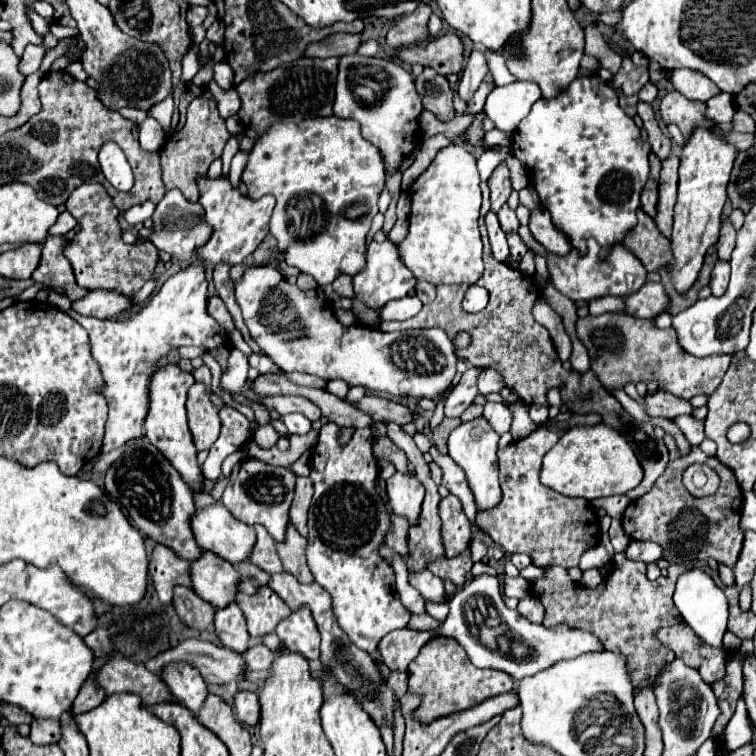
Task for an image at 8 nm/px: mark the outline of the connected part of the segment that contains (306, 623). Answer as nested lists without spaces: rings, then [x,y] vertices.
[[[307,607],[291,613],[287,619],[283,619],[275,633],[279,635],[279,639],[285,643],[285,647],[293,653],[303,655],[305,659],[313,661],[319,659],[319,631],[317,625],[311,617],[311,611]]]

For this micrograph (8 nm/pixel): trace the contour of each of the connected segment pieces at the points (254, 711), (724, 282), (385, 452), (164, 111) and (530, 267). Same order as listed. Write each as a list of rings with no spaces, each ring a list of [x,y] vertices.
[[[239,691],[235,695],[235,713],[239,721],[255,727],[259,723],[259,697],[251,691]]]
[[[717,261],[717,265],[713,267],[713,273],[711,273],[711,293],[715,297],[721,297],[725,291],[727,291],[727,285],[729,285],[729,263],[727,261]]]
[[[383,435],[383,437],[377,437],[375,441],[373,441],[373,455],[377,457],[377,459],[387,459],[387,461],[391,461],[395,467],[397,467],[397,471],[407,471],[407,457],[405,457],[405,453],[387,437],[387,435]]]
[[[171,95],[149,109],[149,117],[157,119],[161,123],[161,127],[165,129],[165,133],[171,131],[171,127],[169,127],[171,125],[171,115],[173,115],[173,97]]]
[[[527,251],[527,255],[521,259],[519,271],[523,273],[523,277],[533,277],[535,275],[535,261],[533,261],[533,253]]]

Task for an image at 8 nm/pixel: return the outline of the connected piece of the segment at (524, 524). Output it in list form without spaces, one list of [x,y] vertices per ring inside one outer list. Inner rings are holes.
[[[541,427],[537,429],[535,433],[531,433],[529,437],[525,439],[519,439],[519,441],[511,441],[511,445],[499,449],[498,467],[499,467],[499,482],[501,491],[503,491],[503,497],[501,497],[501,503],[495,507],[495,509],[487,509],[483,513],[477,513],[477,527],[489,535],[497,545],[501,545],[507,555],[513,555],[513,553],[527,553],[531,557],[531,563],[535,567],[555,567],[555,565],[561,565],[565,569],[571,569],[571,567],[577,567],[579,565],[579,557],[589,549],[589,547],[595,547],[599,543],[599,519],[597,519],[597,513],[593,509],[593,505],[585,499],[571,499],[571,497],[561,497],[559,493],[543,487],[539,483],[539,471],[541,471],[541,459],[545,457],[545,453],[557,443],[559,435],[549,429],[549,427]]]

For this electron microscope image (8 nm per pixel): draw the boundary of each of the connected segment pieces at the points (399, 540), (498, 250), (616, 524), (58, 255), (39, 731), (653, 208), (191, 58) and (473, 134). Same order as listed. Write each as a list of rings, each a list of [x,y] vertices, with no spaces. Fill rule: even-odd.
[[[387,505],[387,511],[389,511],[389,517],[391,517],[391,529],[387,531],[387,537],[385,537],[385,543],[399,551],[399,555],[409,555],[409,543],[407,543],[407,521],[403,521],[403,517],[395,517],[395,513],[391,513],[391,507]]]
[[[489,211],[485,215],[485,225],[487,225],[487,231],[489,231],[489,241],[491,241],[491,247],[493,247],[493,257],[497,261],[507,261],[509,257],[509,245],[507,245],[507,239],[505,239],[505,233],[499,225],[499,219],[497,219],[497,213]]]
[[[613,519],[611,529],[609,529],[609,539],[611,539],[611,545],[613,545],[615,553],[623,553],[623,551],[629,547],[631,539],[629,539],[629,537],[623,533],[621,519]]]
[[[49,235],[45,245],[43,245],[43,255],[41,255],[41,263],[35,269],[35,273],[31,275],[33,281],[37,283],[47,283],[53,285],[55,289],[63,287],[67,291],[67,297],[71,301],[81,299],[87,295],[85,289],[81,289],[75,283],[75,275],[71,269],[71,263],[63,257],[63,247],[67,245],[65,237],[53,237]]]
[[[33,719],[31,723],[31,743],[35,745],[51,745],[59,743],[61,737],[61,727],[59,721],[53,719]]]
[[[655,153],[649,155],[649,163],[651,163],[651,177],[643,189],[641,195],[641,209],[655,219],[657,213],[657,199],[659,199],[659,171],[661,171],[661,161],[655,157]]]
[[[199,45],[195,51],[193,51],[193,47],[187,49],[187,53],[183,55],[183,75],[181,75],[183,81],[191,81],[197,75],[197,69],[199,69],[197,57],[199,57]]]
[[[485,113],[475,115],[475,121],[469,125],[469,129],[461,135],[463,141],[467,141],[473,147],[481,147],[481,129],[483,129],[483,121],[485,121]]]

